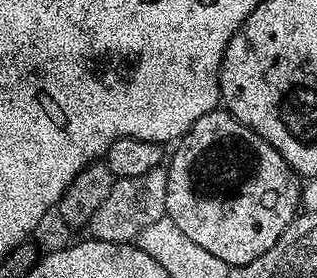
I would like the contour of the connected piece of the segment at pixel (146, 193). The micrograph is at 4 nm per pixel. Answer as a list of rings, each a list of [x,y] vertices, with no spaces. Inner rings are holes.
[[[163,166],[141,176],[116,178],[109,197],[95,211],[89,223],[90,237],[101,242],[131,244],[149,224],[161,220],[167,213],[167,172]]]

